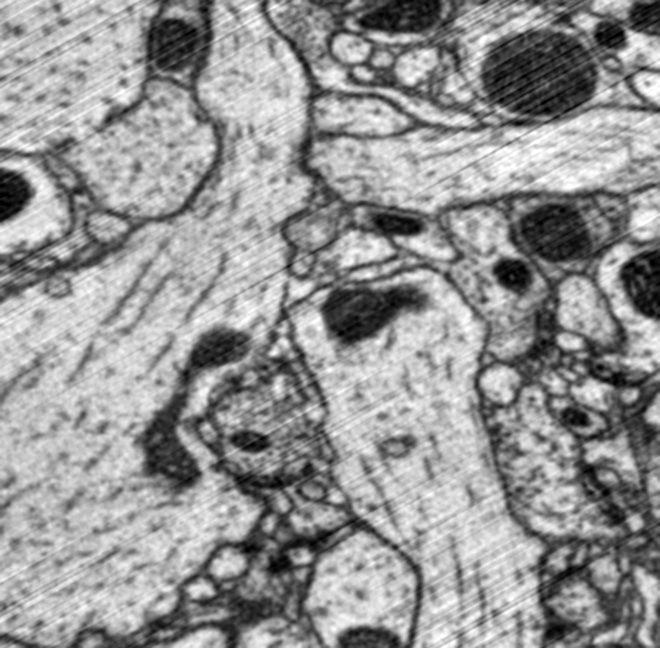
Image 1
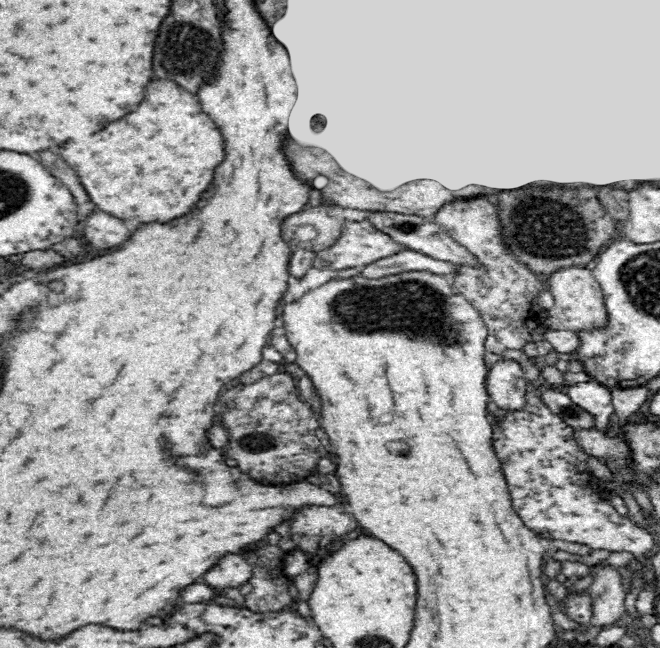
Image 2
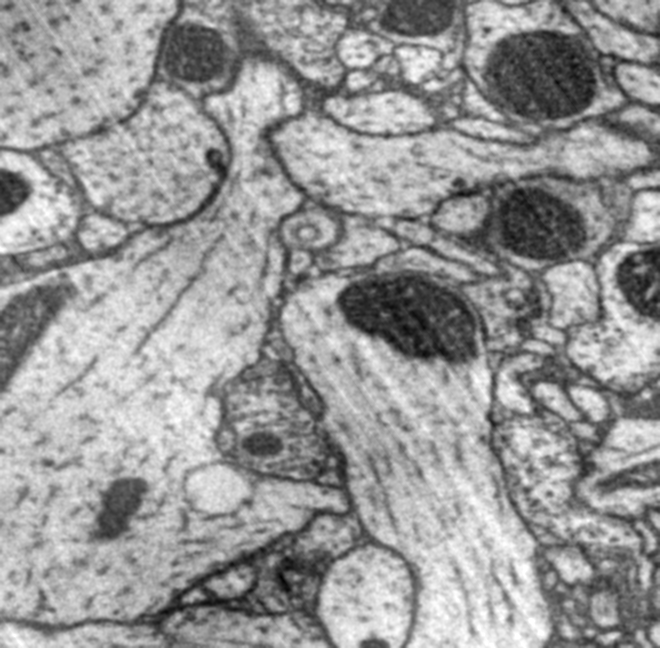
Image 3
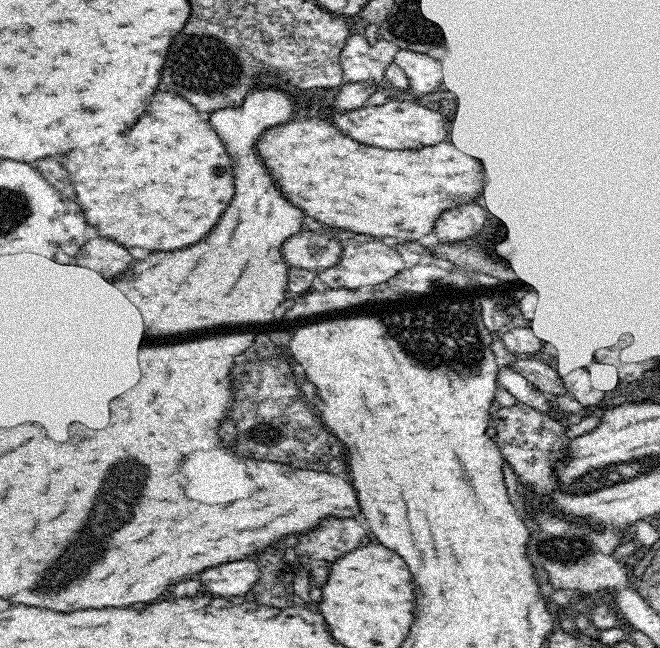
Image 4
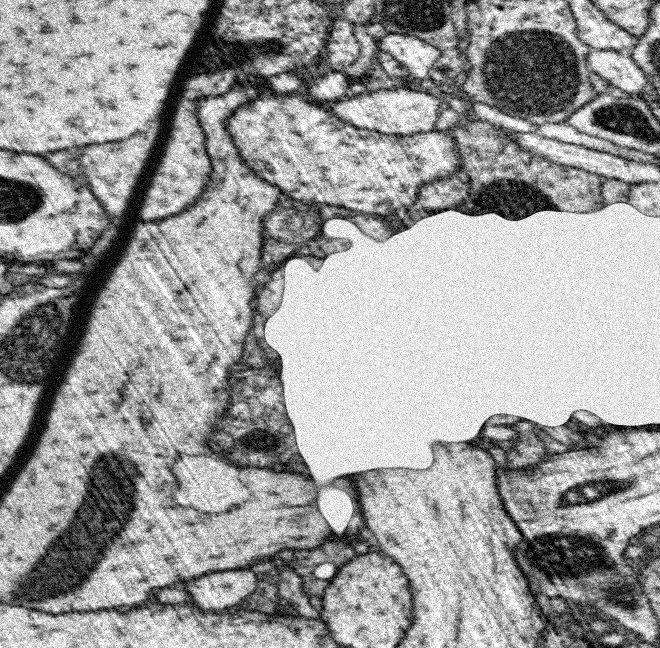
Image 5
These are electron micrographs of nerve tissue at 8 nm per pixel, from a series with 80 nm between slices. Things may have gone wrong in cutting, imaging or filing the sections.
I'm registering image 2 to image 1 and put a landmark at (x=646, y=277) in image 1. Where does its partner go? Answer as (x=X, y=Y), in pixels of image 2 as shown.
(x=646, y=277)

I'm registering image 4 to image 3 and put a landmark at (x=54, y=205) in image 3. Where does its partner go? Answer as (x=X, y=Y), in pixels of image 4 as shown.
(x=58, y=226)

